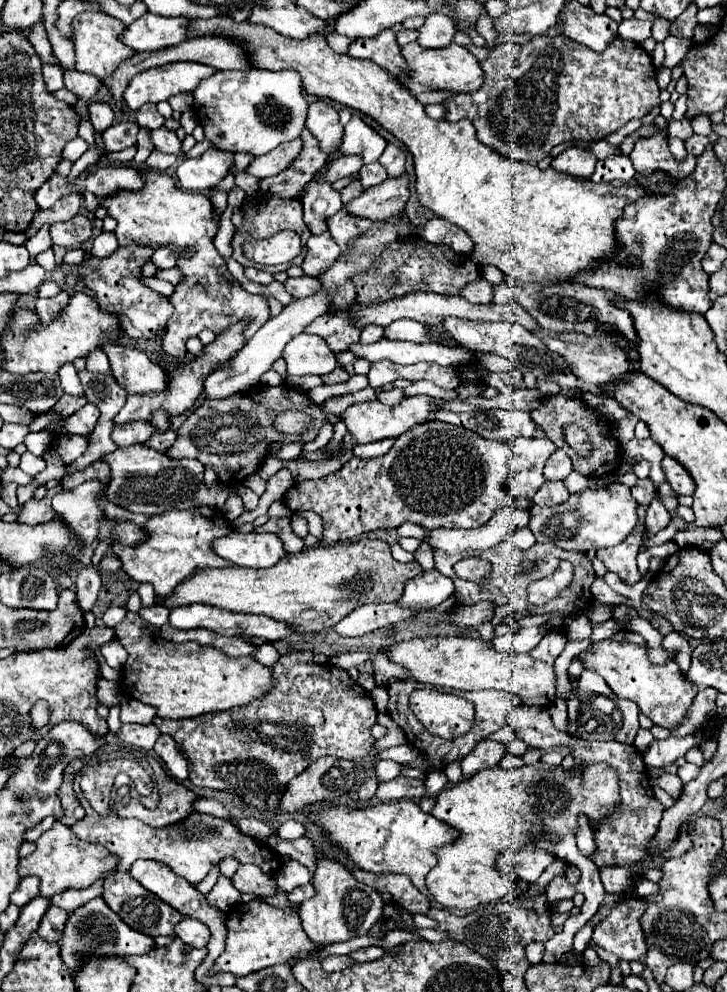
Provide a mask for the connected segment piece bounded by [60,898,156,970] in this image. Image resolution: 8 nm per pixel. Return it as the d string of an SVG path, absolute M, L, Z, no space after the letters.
M94 898L86 902L84 906L76 908L70 918L66 920L64 936L62 936L62 960L70 970L76 970L84 956L96 954L96 956L128 956L128 954L146 954L150 948L154 948L154 938L132 930L126 926L102 898Z

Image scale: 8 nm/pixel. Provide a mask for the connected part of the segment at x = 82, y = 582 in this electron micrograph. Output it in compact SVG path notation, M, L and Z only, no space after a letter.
M86 566L76 576L76 602L82 612L90 612L96 604L100 590L100 574L96 568Z

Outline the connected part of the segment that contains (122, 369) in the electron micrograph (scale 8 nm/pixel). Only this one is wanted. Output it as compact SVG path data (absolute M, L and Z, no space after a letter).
M106 344L104 352L108 354L114 378L128 394L166 390L170 382L168 370L152 362L144 352L122 344Z

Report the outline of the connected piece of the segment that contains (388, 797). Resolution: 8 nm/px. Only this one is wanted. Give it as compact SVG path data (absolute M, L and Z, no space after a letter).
M398 776L390 782L382 782L376 790L376 798L380 802L394 802L394 800L422 800L424 798L424 782L416 778Z

